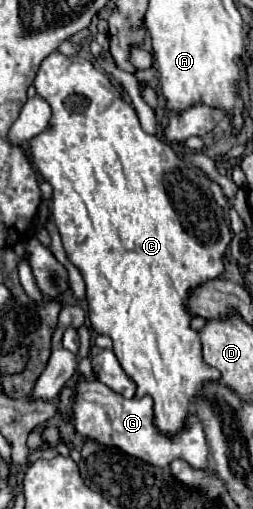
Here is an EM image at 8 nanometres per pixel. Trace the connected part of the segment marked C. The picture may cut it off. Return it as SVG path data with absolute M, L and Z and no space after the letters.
M51 53L39 67L37 75L35 75L35 81L33 81L35 89L37 89L37 95L41 95L53 109L53 115L51 115L51 129L45 129L43 133L39 133L37 137L31 139L31 145L29 145L29 153L33 157L33 165L37 167L37 171L41 173L41 177L45 181L51 183L53 187L53 205L51 205L51 215L53 215L53 221L55 225L59 223L59 233L61 233L61 239L63 239L63 247L65 247L65 253L69 257L69 261L81 271L83 275L83 281L85 281L85 289L87 289L87 313L89 313L89 321L91 321L91 327L95 329L95 333L101 333L101 335L109 335L113 339L113 351L123 367L123 371L133 379L133 383L137 385L137 397L143 397L143 395L149 395L153 397L153 423L157 427L159 433L163 435L177 435L189 415L195 413L195 407L193 407L193 401L197 399L197 393L201 391L201 387L205 387L205 383L211 383L211 381L219 381L221 379L221 373L217 369L211 369L205 361L203 361L203 353L201 353L201 337L199 337L199 331L191 329L191 319L193 315L189 315L189 311L185 311L185 299L189 299L189 291L193 291L193 287L201 287L201 283L209 281L209 279L217 279L223 271L225 271L225 265L223 265L223 255L231 243L231 229L229 229L229 223L227 223L227 217L223 215L223 209L215 203L211 191L203 185L203 181L199 179L199 175L189 167L185 165L185 161L173 151L173 147L159 139L157 135L149 135L141 129L139 125L139 119L137 119L137 113L133 107L129 107L119 91L111 85L111 81L91 65L91 61L83 59L83 57L67 57L67 55L61 55L61 53Z

